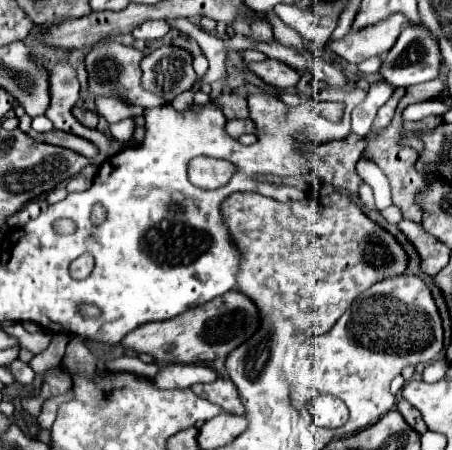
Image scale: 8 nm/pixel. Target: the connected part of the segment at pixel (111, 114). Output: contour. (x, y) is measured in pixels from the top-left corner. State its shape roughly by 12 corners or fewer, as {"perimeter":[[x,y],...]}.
{"perimeter":[[113,97],[95,99],[107,123],[143,115],[141,107],[125,105]]}

